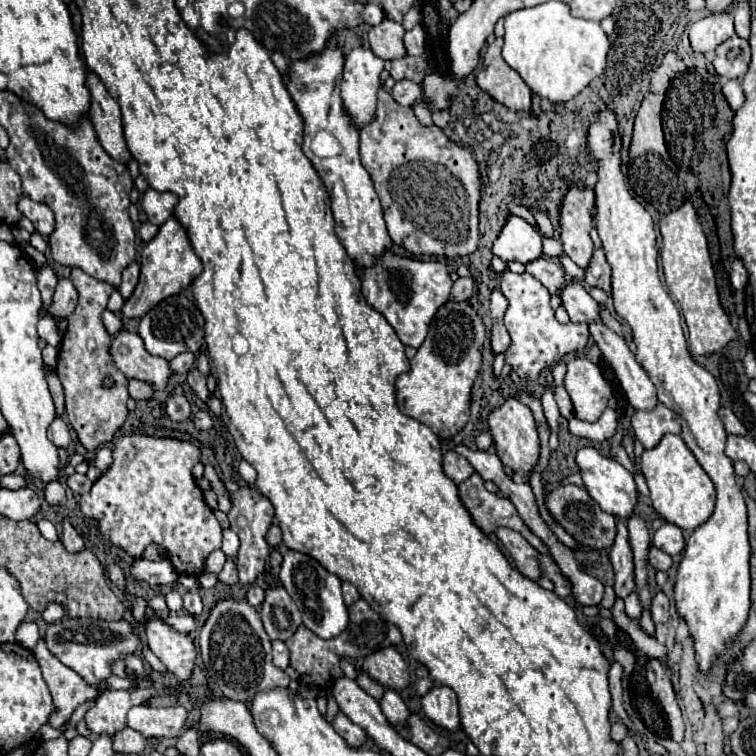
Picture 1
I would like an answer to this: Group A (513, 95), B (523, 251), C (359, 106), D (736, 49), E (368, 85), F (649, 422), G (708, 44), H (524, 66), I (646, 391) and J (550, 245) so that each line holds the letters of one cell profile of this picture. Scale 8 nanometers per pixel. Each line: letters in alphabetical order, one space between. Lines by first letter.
A
B
C E
D
F
G
H
I
J

